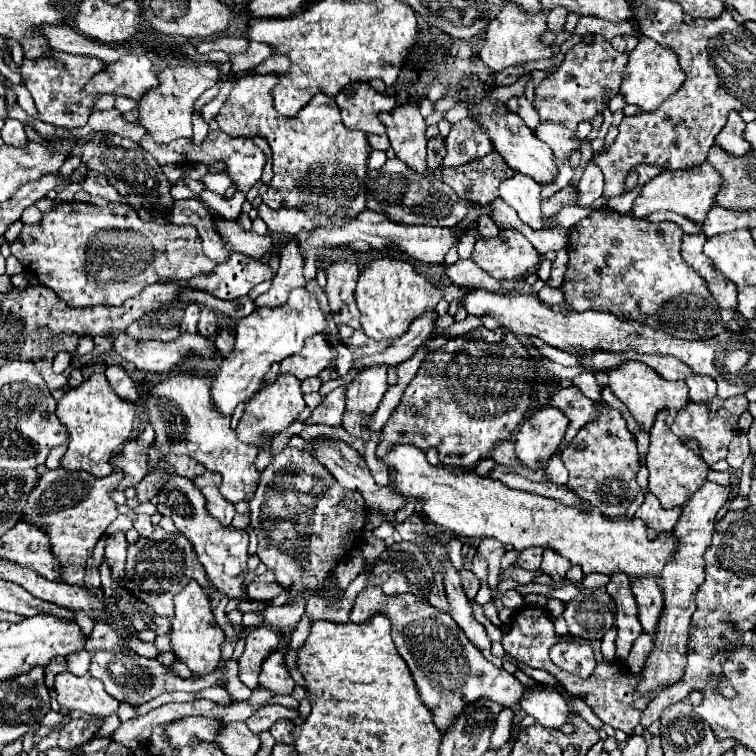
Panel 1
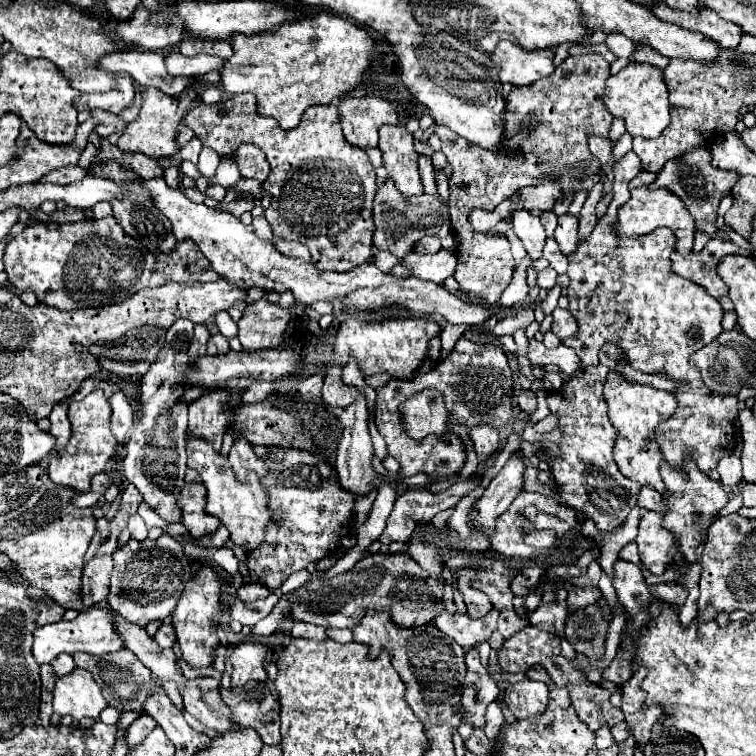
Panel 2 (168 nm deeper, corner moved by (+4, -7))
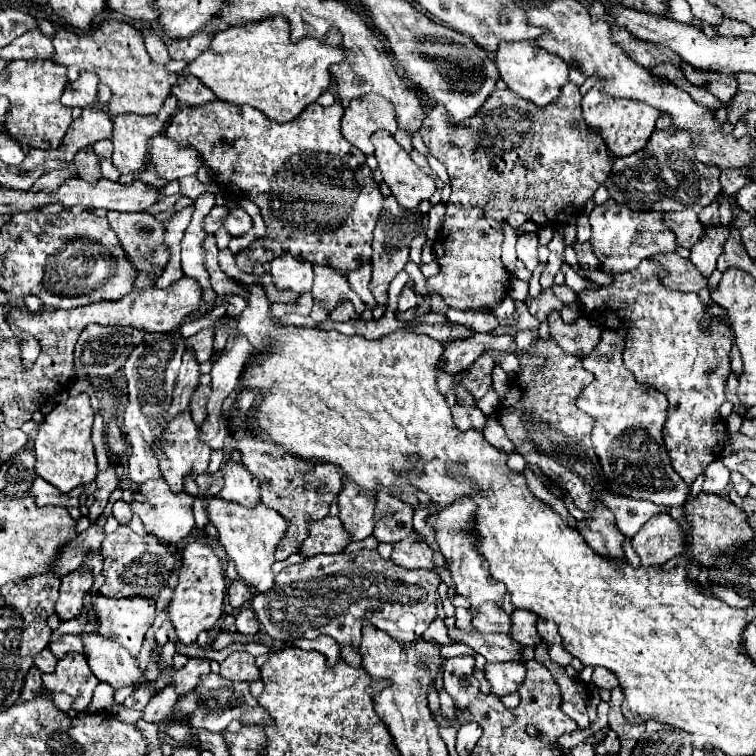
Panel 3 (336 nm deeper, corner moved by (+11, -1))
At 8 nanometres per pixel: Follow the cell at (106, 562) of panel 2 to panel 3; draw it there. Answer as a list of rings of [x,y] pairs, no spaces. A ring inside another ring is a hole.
[[[76,569],[62,577],[60,597],[54,605],[54,613],[60,621],[70,621],[80,617],[82,613],[82,599],[92,585],[92,575],[86,569]]]

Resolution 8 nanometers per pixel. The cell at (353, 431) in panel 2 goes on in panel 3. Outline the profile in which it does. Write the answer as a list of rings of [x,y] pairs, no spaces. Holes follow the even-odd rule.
[[[352,481],[338,495],[338,507],[340,507],[338,517],[344,525],[344,529],[352,535],[350,541],[362,541],[372,535],[374,503],[376,503],[376,499],[370,493],[360,495]]]

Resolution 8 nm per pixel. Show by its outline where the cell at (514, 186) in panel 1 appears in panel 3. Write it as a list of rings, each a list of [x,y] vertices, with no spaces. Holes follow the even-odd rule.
[[[524,233],[524,235],[520,235],[518,243],[516,243],[516,251],[518,251],[518,259],[526,265],[526,269],[534,271],[536,265],[540,263],[536,233]]]

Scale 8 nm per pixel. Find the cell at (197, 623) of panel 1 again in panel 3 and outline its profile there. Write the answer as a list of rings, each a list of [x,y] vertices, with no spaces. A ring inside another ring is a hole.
[[[192,541],[186,545],[182,553],[182,567],[178,569],[178,585],[172,593],[172,601],[168,605],[168,617],[176,627],[178,639],[184,645],[196,643],[200,631],[210,631],[218,617],[222,615],[222,601],[226,591],[226,577],[222,569],[222,561],[216,553],[212,553],[210,545]]]

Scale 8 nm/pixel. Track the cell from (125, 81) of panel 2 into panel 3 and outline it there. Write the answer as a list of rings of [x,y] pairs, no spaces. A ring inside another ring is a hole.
[[[80,73],[76,81],[68,83],[68,89],[62,93],[62,103],[68,107],[86,107],[92,105],[96,99],[96,85],[98,77],[94,73]]]

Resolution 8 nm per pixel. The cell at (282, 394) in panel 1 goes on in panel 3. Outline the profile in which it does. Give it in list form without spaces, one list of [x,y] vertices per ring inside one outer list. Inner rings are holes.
[[[226,461],[222,465],[224,471],[224,489],[218,493],[220,499],[232,501],[244,507],[256,507],[260,505],[260,483],[258,479],[244,469],[244,465]]]

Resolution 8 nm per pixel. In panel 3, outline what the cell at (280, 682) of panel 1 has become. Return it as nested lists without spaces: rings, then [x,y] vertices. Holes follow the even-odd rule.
[[[214,673],[200,677],[196,689],[188,691],[184,697],[178,699],[178,711],[186,711],[186,721],[170,719],[166,721],[166,727],[164,727],[164,733],[178,745],[186,745],[188,741],[194,741],[200,729],[220,733],[222,729],[228,727],[232,719],[240,719],[244,725],[272,725],[272,717],[250,695],[248,683],[232,683]]]

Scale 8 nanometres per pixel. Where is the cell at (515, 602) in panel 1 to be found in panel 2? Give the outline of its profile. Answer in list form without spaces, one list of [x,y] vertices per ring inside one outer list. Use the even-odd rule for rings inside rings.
[[[443,609],[435,617],[435,627],[443,631],[447,637],[451,637],[453,641],[457,641],[461,647],[469,649],[491,637],[491,633],[497,630],[499,615],[496,609],[492,609],[484,618],[473,621],[467,613]]]

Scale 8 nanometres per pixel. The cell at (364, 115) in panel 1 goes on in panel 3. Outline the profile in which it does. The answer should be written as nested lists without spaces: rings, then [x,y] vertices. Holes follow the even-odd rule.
[[[380,95],[354,99],[342,117],[342,135],[364,155],[374,153],[370,135],[380,129],[388,131],[390,135],[398,131],[394,109]]]

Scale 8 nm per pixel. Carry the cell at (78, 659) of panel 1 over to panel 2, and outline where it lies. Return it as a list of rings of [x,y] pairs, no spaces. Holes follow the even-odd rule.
[[[67,653],[59,655],[59,657],[55,659],[55,663],[51,663],[51,665],[53,665],[53,669],[55,669],[55,675],[57,675],[57,677],[69,675],[69,671],[73,671],[73,669],[75,669],[73,657],[71,657],[71,655],[67,655]]]

